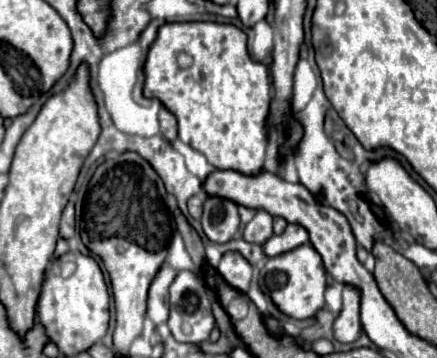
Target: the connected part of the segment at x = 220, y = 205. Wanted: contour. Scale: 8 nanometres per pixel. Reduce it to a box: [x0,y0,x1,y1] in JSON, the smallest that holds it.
[200,197,240,243]

